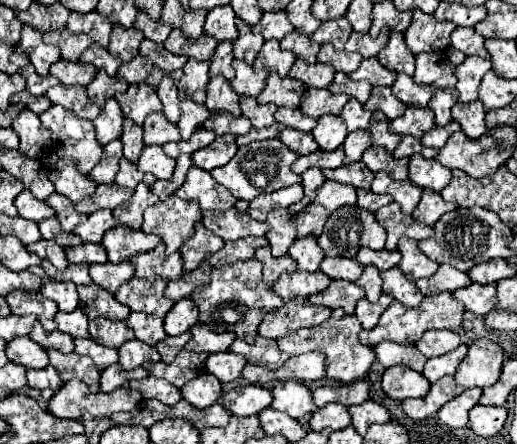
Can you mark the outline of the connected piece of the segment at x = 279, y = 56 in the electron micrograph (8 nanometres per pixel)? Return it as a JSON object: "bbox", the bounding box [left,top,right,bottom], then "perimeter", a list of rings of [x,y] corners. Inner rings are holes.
{"bbox":[253,41,295,77],"perimeter":[[[265,41],[265,45],[261,47],[253,69],[257,71],[277,71],[279,77],[285,77],[287,71],[291,69],[295,57],[289,51],[283,51],[279,47],[279,41]]]}

